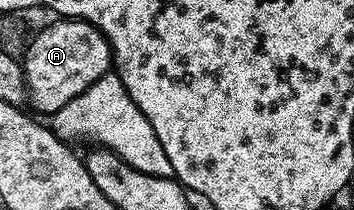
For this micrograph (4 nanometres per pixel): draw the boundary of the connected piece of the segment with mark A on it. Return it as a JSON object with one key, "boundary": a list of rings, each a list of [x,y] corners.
{"boundary":[[[58,18],[53,22],[35,34],[34,41],[26,48],[26,56],[21,57],[28,104],[35,108],[35,113],[52,114],[60,110],[60,106],[72,102],[76,94],[112,68],[110,44],[96,25],[81,18]]]}

